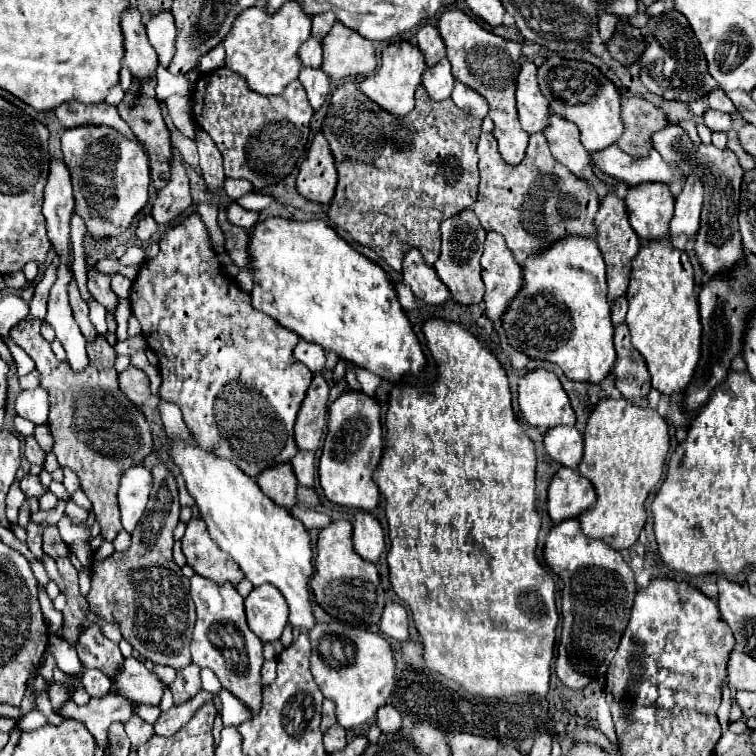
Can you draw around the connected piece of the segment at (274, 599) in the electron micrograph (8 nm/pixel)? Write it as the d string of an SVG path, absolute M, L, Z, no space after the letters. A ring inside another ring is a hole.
M258 586L246 596L246 620L262 642L276 642L288 624L288 604L276 586Z

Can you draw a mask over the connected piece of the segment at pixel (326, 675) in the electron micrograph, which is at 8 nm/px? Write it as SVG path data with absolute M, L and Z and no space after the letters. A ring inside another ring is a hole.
M316 622L316 626L308 632L310 636L310 644L312 644L312 656L310 656L310 670L314 676L314 682L318 684L318 688L322 690L324 698L334 700L336 704L336 720L342 728L356 728L360 724L366 724L368 720L372 720L376 716L376 708L380 708L386 698L390 696L390 692L396 686L396 666L394 666L394 652L390 650L390 644L386 638L382 638L380 634L368 632L364 628L354 628L354 626L340 626L338 622ZM328 634L340 634L344 638L348 638L354 644L354 658L350 664L344 664L340 668L330 668L320 652L318 652L318 644L324 636Z

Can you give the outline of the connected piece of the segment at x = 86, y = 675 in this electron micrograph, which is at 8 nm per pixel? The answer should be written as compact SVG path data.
M80 666L76 672L82 678L82 686L90 696L106 696L110 690L110 678L106 678L100 670L86 670Z

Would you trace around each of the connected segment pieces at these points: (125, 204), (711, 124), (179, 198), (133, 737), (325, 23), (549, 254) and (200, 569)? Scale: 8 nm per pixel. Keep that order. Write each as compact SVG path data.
M78 126L62 134L64 162L72 176L76 214L84 218L94 238L118 236L128 230L134 216L148 202L150 168L148 156L134 140L124 138L110 126Z
M706 108L702 114L702 122L712 130L712 132L728 132L732 128L732 116L724 112L716 112L712 108Z
M172 144L170 162L172 162L170 180L162 190L158 190L158 196L156 196L154 204L152 204L152 218L158 224L170 224L182 212L186 212L190 208L190 204L192 204L188 176L186 176L186 168L182 164L184 160L182 160L182 154L176 150L174 144Z
M132 716L128 722L124 722L124 730L126 730L132 746L140 746L140 744L148 742L148 740L154 736L152 724L144 722L144 720L138 718L138 716Z
M324 12L324 14L314 16L314 20L312 20L312 36L318 38L318 40L324 38L334 22L336 22L336 16L332 12Z
M564 238L548 250L534 254L522 266L524 286L508 304L502 330L508 344L534 360L558 364L566 378L578 382L602 382L616 360L606 300L606 266L600 248L590 238Z
M192 518L186 526L186 534L182 538L182 552L186 556L186 564L200 576L210 578L216 584L238 584L244 578L244 572L228 554L224 554L216 542L210 540L204 520Z

